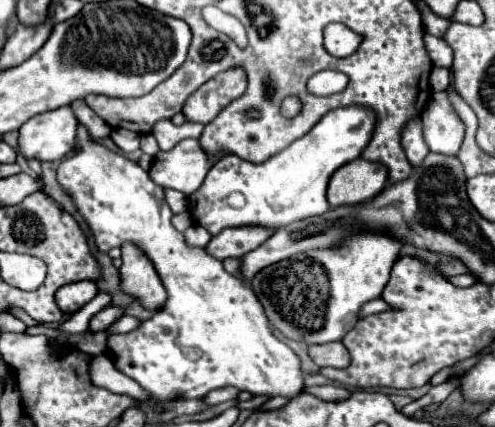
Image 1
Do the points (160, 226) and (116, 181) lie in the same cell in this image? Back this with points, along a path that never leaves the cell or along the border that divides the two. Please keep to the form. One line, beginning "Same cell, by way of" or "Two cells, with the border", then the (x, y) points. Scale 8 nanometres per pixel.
Same cell, by way of (144, 211)

